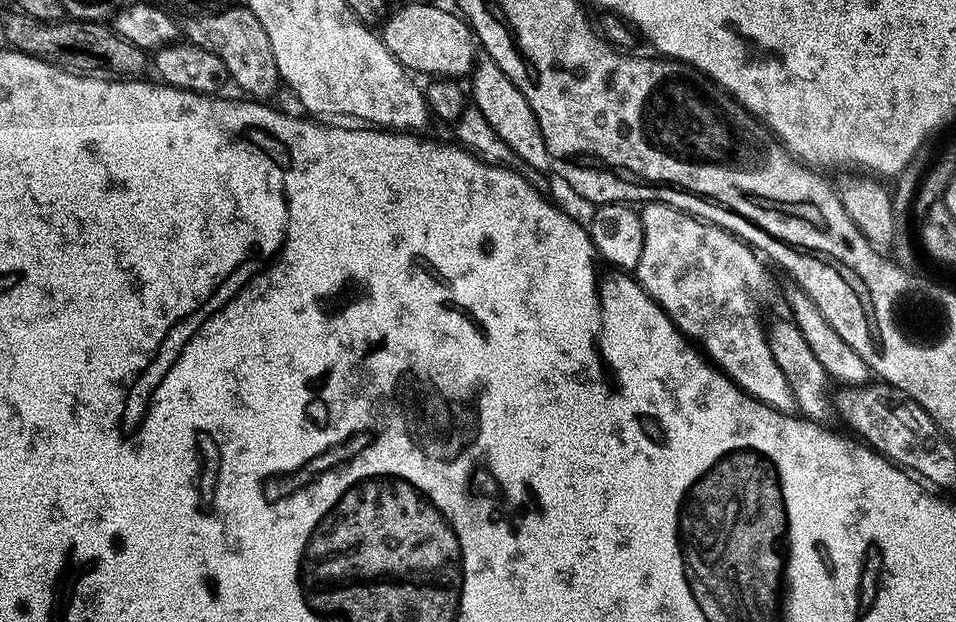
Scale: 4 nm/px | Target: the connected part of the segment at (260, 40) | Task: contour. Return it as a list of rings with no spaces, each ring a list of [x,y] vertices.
[[[233,6],[223,12],[196,14],[182,32],[187,43],[212,51],[222,60],[222,65],[228,71],[231,83],[241,88],[245,97],[257,102],[271,101],[271,96],[279,88],[282,81],[278,74],[278,66],[274,62],[274,50],[270,50],[270,38],[266,38],[266,30],[262,30],[262,22],[254,18],[247,6]]]

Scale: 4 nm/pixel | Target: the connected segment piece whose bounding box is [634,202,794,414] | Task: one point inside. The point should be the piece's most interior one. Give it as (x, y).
(705, 279)

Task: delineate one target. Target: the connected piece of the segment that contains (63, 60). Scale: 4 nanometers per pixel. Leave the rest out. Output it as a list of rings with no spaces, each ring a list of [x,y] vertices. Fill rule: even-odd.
[[[19,10],[11,11],[4,16],[3,43],[13,52],[33,56],[80,76],[98,76],[110,80],[140,78],[145,75],[144,67],[149,67],[149,53],[120,36],[107,23],[65,18],[59,24],[51,24],[38,22],[38,18],[30,18]]]

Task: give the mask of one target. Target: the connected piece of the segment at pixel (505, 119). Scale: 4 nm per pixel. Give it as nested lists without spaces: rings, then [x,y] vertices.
[[[485,52],[477,55],[470,74],[471,80],[471,101],[486,118],[486,122],[493,127],[494,132],[528,165],[543,172],[547,171],[551,167],[549,151],[546,150],[546,142],[538,125],[537,115],[530,109],[526,96],[510,82],[506,74],[502,73],[501,67]]]

